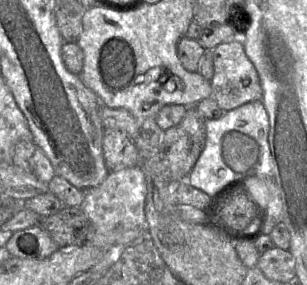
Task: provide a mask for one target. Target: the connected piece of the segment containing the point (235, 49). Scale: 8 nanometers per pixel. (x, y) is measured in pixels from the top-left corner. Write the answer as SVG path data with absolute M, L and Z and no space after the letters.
M242 37L236 41L219 44L212 50L214 76L210 81L211 97L225 112L244 104L262 101L263 90L257 70L245 53Z

